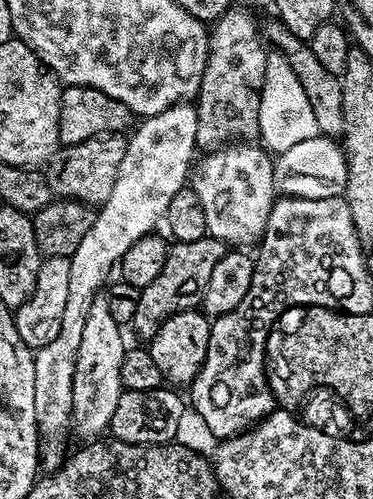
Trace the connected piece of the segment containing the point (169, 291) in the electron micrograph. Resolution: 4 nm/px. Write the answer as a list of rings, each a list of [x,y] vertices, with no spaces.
[[[211,236],[189,242],[173,241],[169,245],[166,264],[162,272],[158,272],[158,276],[150,285],[141,289],[138,312],[134,312],[130,329],[138,337],[144,338],[143,340],[150,340],[171,314],[197,309],[204,301],[204,293],[210,284],[214,264],[218,264],[218,260],[222,260],[225,253],[225,243]]]

